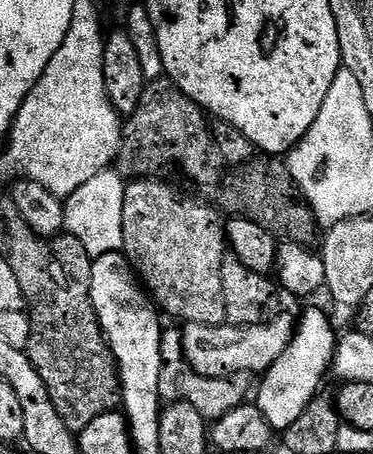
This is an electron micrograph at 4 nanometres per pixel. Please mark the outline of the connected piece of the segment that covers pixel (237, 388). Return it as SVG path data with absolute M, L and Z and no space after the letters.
M166 327L161 334L161 373L159 374L159 390L161 391L161 399L165 402L174 400L186 400L191 406L195 406L195 410L199 410L199 414L205 417L206 421L212 422L218 420L223 414L227 414L233 408L238 408L240 404L246 403L248 394L251 392L251 384L249 388L250 373L236 372L230 376L200 376L193 367L185 361L185 352L181 349L181 328Z

